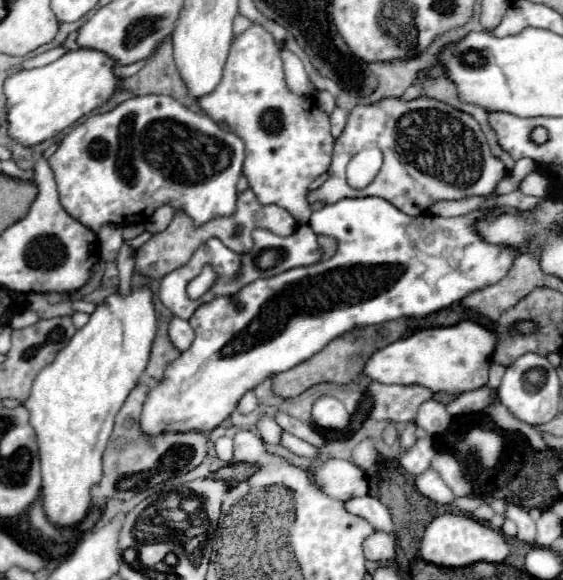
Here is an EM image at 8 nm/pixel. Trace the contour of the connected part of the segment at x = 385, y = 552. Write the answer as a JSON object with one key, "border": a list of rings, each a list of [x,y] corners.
{"border":[[[375,530],[363,540],[363,550],[367,560],[377,560],[377,562],[387,562],[395,558],[395,536]]]}

